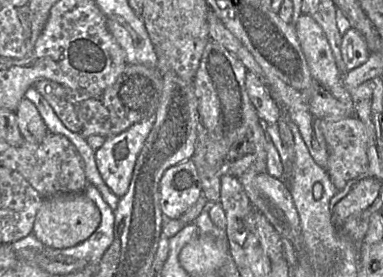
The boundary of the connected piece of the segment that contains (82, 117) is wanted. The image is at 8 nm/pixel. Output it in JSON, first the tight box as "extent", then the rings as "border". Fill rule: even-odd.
{"extent":[31,64,163,138],"border":[[[125,64],[115,82],[99,93],[73,90],[48,79],[35,81],[31,88],[51,105],[58,118],[72,132],[84,138],[90,135],[109,137],[151,118],[159,105],[163,80],[161,71],[155,66]]]}

